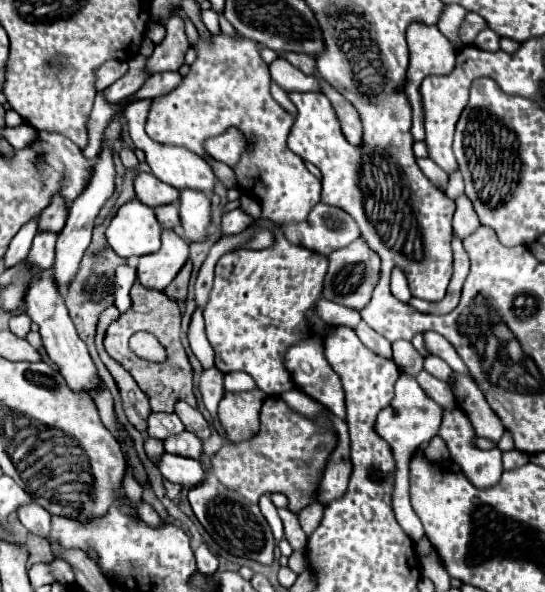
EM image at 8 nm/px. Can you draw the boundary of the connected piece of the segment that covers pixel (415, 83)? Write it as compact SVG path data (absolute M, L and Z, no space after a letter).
M411 23L407 29L407 45L409 45L409 67L405 73L405 95L407 101L413 109L413 127L411 135L414 141L423 141L425 131L423 131L423 107L421 107L421 95L419 95L419 85L427 75L445 75L453 69L455 65L455 49L453 45L443 37L443 33L435 25L421 25L421 23Z

